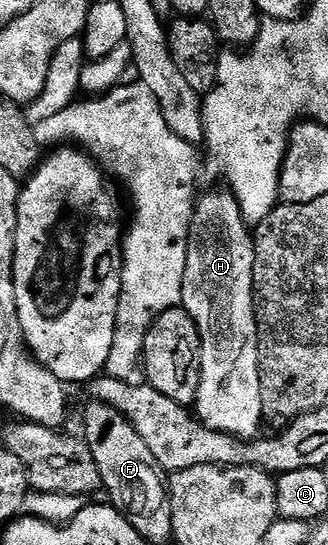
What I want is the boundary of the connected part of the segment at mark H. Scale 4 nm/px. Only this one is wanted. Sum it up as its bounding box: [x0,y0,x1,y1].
[181,192,263,440]

